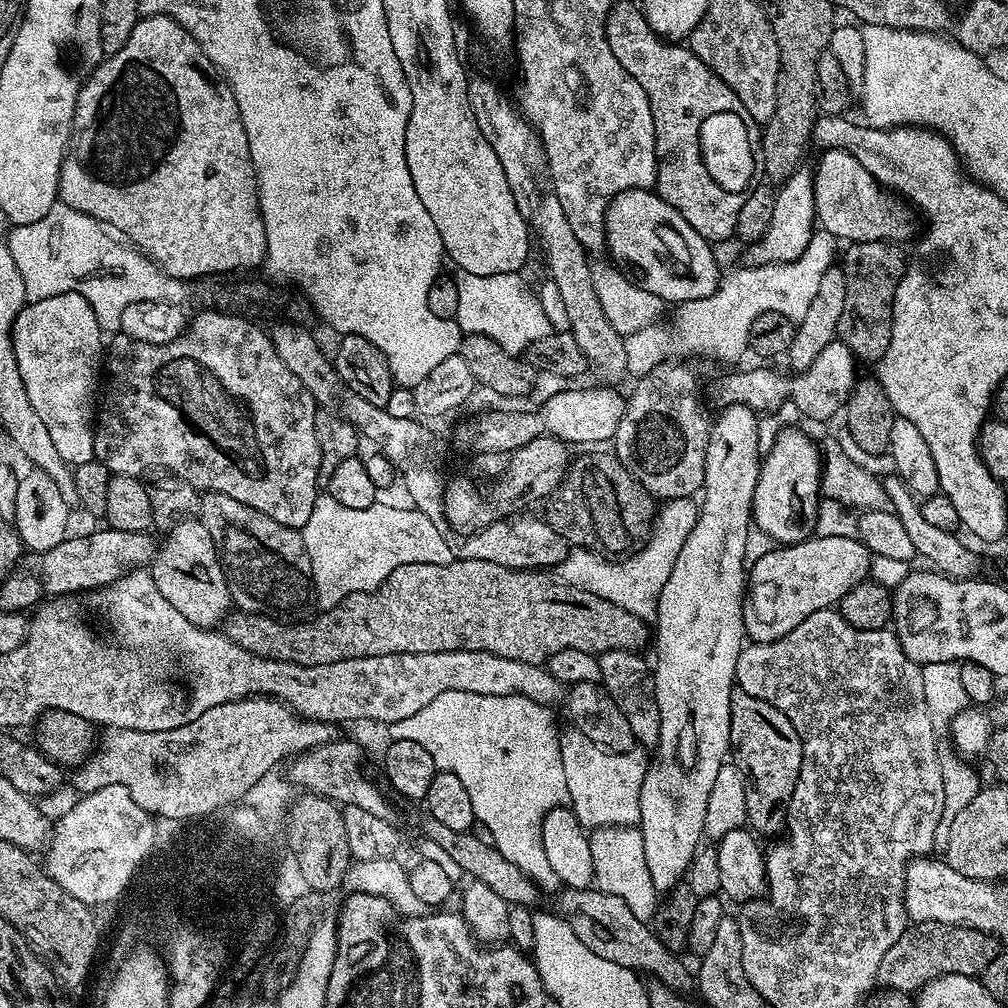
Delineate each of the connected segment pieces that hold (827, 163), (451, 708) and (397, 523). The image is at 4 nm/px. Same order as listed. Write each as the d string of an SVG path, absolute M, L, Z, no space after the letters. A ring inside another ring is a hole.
M836 146L820 156L820 161L814 164L813 190L816 220L823 231L836 237L837 241L857 244L858 242L904 242L912 232L912 216L908 213L909 205L903 199L897 198L889 189L872 177L870 170L858 162L858 158L845 152L843 147Z
M450 690L446 694L438 694L430 706L422 706L418 714L410 714L410 718L402 718L402 722L394 722L386 728L392 740L413 740L426 746L437 769L456 776L458 782L462 782L466 794L470 794L476 824L485 828L483 831L490 837L490 843L500 851L502 858L517 864L541 889L557 883L550 870L550 862L546 862L546 852L542 850L542 822L550 810L568 804L566 770L562 770L560 749L561 729L556 728L556 716L552 712L555 711L549 705L539 704L525 696L501 696L498 700L494 694Z
M326 492L317 495L314 510L307 519L306 526L300 530L303 546L310 558L314 594L323 607L329 608L346 599L352 593L373 592L399 566L414 564L448 565L453 555L453 545L437 530L426 514L412 506L400 508L377 502L363 510L351 509L334 500Z

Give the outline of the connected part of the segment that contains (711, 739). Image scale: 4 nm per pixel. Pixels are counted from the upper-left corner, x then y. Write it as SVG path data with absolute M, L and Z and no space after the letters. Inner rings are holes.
M731 404L721 411L717 420L713 419L708 434L708 445L706 446L706 470L704 471L704 486L702 497L698 504L698 515L694 530L690 530L690 538L686 538L686 546L678 553L674 562L674 570L670 570L670 578L666 578L666 586L662 586L662 594L658 598L658 610L654 621L654 648L656 644L656 664L652 668L654 678L654 690L658 698L658 710L660 711L660 740L654 749L654 762L649 763L648 772L644 775L642 782L642 794L640 795L640 823L638 825L642 834L642 842L646 846L646 866L650 866L650 882L654 882L657 893L668 894L677 884L685 879L687 870L692 864L698 849L702 844L704 836L704 819L706 818L706 806L710 802L710 790L714 790L714 778L718 778L718 770L726 763L726 757L730 752L730 698L732 689L736 682L736 667L738 666L738 654L745 647L746 633L744 631L744 601L746 599L746 565L744 555L746 554L746 534L749 525L753 523L752 499L754 498L754 486L758 486L758 474L760 473L760 461L762 451L759 444L758 416L745 404Z

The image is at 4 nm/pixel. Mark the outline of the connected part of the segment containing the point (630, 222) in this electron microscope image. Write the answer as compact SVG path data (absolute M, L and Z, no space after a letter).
M631 188L612 197L608 209L604 211L604 238L606 252L609 252L611 263L619 266L630 279L642 290L648 290L658 295L662 300L672 306L679 306L706 298L716 288L722 279L722 271L716 265L716 256L712 253L713 245L674 206L661 200L655 191L645 188Z

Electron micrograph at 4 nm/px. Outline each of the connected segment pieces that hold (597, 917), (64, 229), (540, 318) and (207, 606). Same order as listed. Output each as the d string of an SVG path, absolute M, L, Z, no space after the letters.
M593 886L591 888L564 888L561 896L557 898L555 911L570 926L570 930L574 930L574 934L578 934L578 942L582 942L582 946L586 946L590 950L594 950L594 954L598 954L598 958L606 958L606 962L614 962L623 968L630 968L637 974L645 974L644 972L653 972L655 979L666 987L671 988L674 992L681 994L687 993L688 987L693 987L694 976L684 969L684 964L680 961L681 957L660 941L655 931L645 921L634 918L630 906L626 906L626 902L622 898L614 898L614 894L606 894L599 888Z
M53 204L38 222L15 225L7 233L6 243L18 266L18 274L22 274L22 286L26 286L25 301L77 292L89 300L105 333L119 333L122 310L139 300L185 303L185 281L163 272L149 256L117 238L93 216L65 204Z
M457 271L454 276L458 286L455 321L461 331L488 337L512 355L521 355L538 338L548 337L554 331L554 324L546 313L540 311L537 298L525 289L526 282L522 277L517 272L476 275Z
M199 518L177 519L163 538L164 544L162 540L150 565L158 594L162 594L162 598L166 598L166 602L186 618L186 622L207 630L215 629L229 615L233 602L214 538L210 538Z

